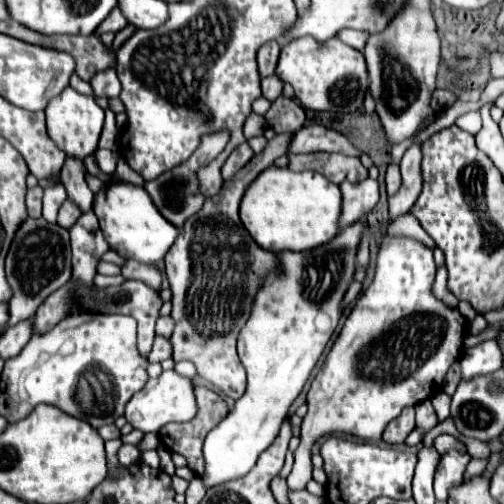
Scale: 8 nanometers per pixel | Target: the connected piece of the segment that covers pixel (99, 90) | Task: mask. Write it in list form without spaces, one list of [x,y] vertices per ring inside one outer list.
[[[104,70],[100,74],[96,74],[96,78],[90,80],[94,96],[106,96],[106,98],[118,98],[120,96],[120,80],[116,76],[116,70]]]

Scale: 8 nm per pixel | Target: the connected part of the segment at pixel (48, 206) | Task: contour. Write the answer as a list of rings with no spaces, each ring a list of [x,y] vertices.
[[[62,183],[44,188],[44,210],[42,216],[51,224],[57,222],[58,211],[67,199],[67,193]]]

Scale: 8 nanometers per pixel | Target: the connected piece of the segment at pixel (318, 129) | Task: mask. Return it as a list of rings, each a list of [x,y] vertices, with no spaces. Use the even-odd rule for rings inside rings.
[[[320,124],[304,126],[294,132],[286,154],[302,154],[302,152],[342,152],[348,156],[360,156],[360,152],[336,130],[328,130]]]

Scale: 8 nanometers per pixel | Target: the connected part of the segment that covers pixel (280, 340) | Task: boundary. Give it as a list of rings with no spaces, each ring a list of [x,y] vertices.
[[[356,222],[348,228],[344,228],[332,242],[318,246],[314,250],[306,252],[278,252],[280,256],[280,268],[282,272],[278,276],[270,274],[260,288],[260,292],[254,298],[254,306],[250,312],[250,318],[246,326],[242,328],[238,336],[238,356],[242,366],[248,372],[248,388],[240,400],[236,400],[230,414],[208,432],[204,442],[204,474],[200,474],[204,488],[212,488],[218,484],[224,484],[228,480],[244,478],[248,470],[258,460],[258,454],[262,454],[278,436],[282,420],[288,416],[290,404],[298,398],[302,392],[306,380],[310,378],[312,368],[316,366],[318,358],[322,356],[338,320],[340,320],[340,304],[346,294],[348,284],[354,276],[354,260],[356,260],[356,248],[364,230],[364,222]]]

